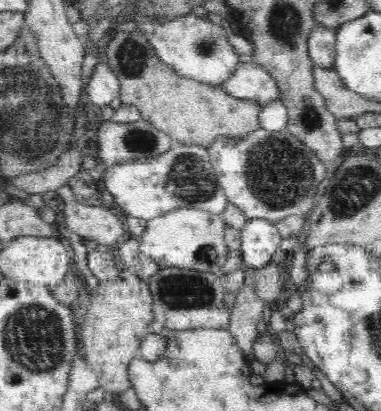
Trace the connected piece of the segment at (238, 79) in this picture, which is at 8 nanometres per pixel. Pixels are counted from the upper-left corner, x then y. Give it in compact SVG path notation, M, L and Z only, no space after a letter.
M254 60L239 63L237 70L220 85L235 98L266 105L280 96L276 80Z

